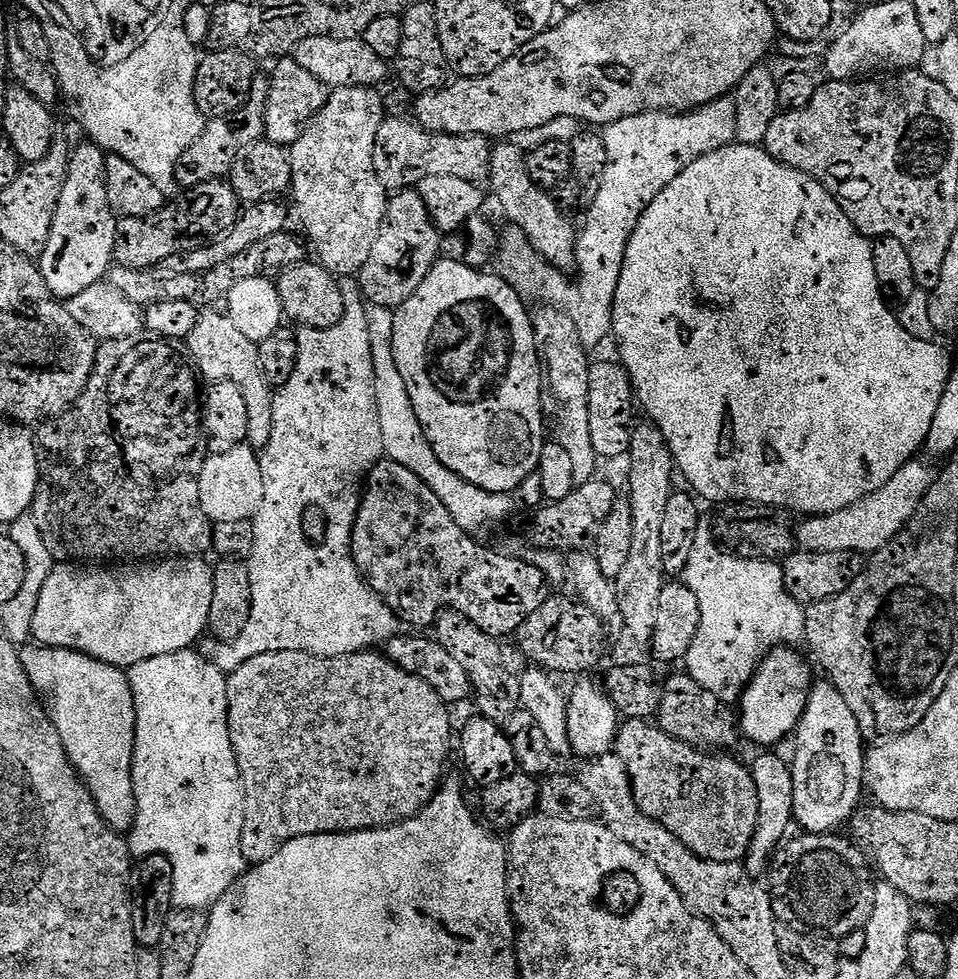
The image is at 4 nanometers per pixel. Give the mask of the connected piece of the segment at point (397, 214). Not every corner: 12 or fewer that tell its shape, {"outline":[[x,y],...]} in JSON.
{"outline":[[416,190],[389,199],[358,273],[393,310],[422,286],[442,233]]}

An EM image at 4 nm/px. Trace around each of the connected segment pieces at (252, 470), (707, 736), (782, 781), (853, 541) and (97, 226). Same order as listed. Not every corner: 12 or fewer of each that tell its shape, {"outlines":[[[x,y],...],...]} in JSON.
{"outlines":[[[255,447],[205,459],[198,482],[213,525],[252,520],[263,497]],[[687,672],[661,685],[659,729],[703,750],[742,740],[733,705]],[[768,750],[750,764],[758,822],[744,865],[755,880],[792,826],[787,759]],[[903,464],[874,494],[796,524],[806,552],[887,548],[934,488]],[[71,149],[38,258],[60,302],[103,281],[118,217],[106,153]]]}

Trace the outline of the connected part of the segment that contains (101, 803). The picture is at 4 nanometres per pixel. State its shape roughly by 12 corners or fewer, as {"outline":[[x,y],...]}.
{"outline":[[30,647],[25,672],[105,825],[127,833],[136,711],[125,669]]}

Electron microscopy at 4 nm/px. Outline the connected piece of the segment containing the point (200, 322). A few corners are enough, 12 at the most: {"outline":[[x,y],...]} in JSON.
{"outline":[[220,310],[186,339],[195,371],[244,395],[252,446],[270,442],[273,389],[259,347]]}

